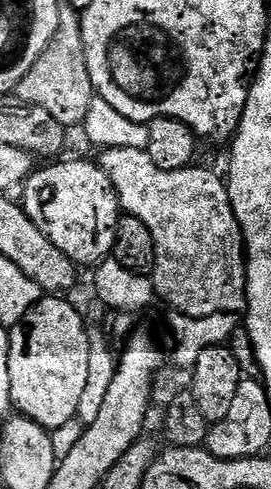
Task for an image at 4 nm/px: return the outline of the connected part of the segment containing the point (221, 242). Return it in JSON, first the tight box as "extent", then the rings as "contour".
{"extent":[100,147,246,319],"contour":[[[107,147],[101,152],[100,166],[104,168],[106,174],[114,185],[115,191],[118,192],[118,202],[121,210],[128,215],[134,215],[138,219],[144,221],[144,225],[148,225],[148,229],[154,238],[156,245],[156,257],[154,258],[154,266],[152,268],[152,278],[154,281],[154,290],[159,296],[162,295],[171,303],[173,310],[180,314],[186,314],[188,317],[205,319],[212,317],[214,314],[228,314],[230,312],[242,313],[246,310],[246,242],[242,240],[242,230],[238,224],[238,218],[232,207],[230,200],[230,189],[225,178],[222,179],[214,171],[209,171],[206,167],[196,167],[197,165],[189,165],[184,168],[169,171],[168,169],[160,169],[156,162],[152,161],[147,150],[140,148],[130,149],[128,147]]]}

